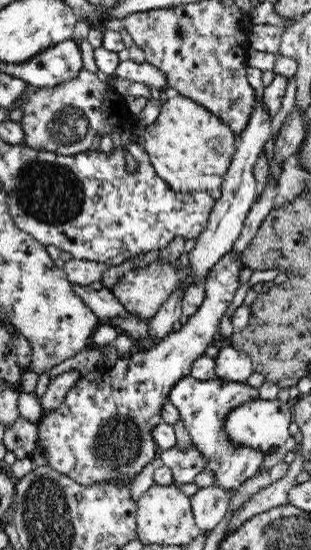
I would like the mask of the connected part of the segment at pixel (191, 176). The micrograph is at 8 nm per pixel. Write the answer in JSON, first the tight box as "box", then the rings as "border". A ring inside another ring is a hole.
{"box":[142,93,238,193],"border":[[[172,93],[164,102],[160,115],[146,126],[142,138],[158,177],[174,192],[191,193],[221,188],[238,136],[225,122],[191,98]]]}

